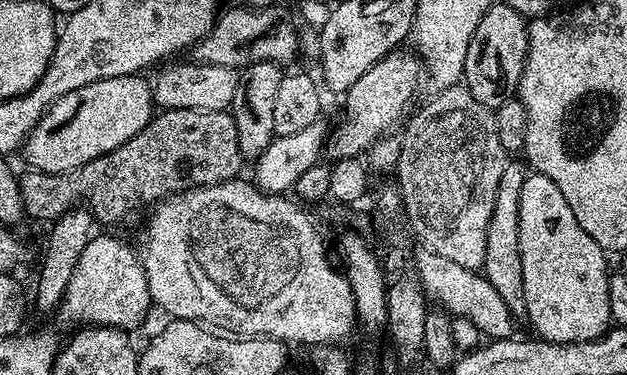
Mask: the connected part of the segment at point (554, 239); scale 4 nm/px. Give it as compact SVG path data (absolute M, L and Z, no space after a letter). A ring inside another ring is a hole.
M536 173L526 174L523 181L523 189L519 192L519 249L523 257L523 297L527 301L527 323L534 327L536 334L540 338L551 341L552 343L586 343L592 339L597 339L600 335L610 330L611 320L611 301L607 301L607 289L609 288L609 277L611 268L607 260L607 253L583 229L579 226L579 221L575 221L575 213L571 213L571 205L567 205L567 200L563 193L559 193L559 185L551 181L551 177L543 177Z

